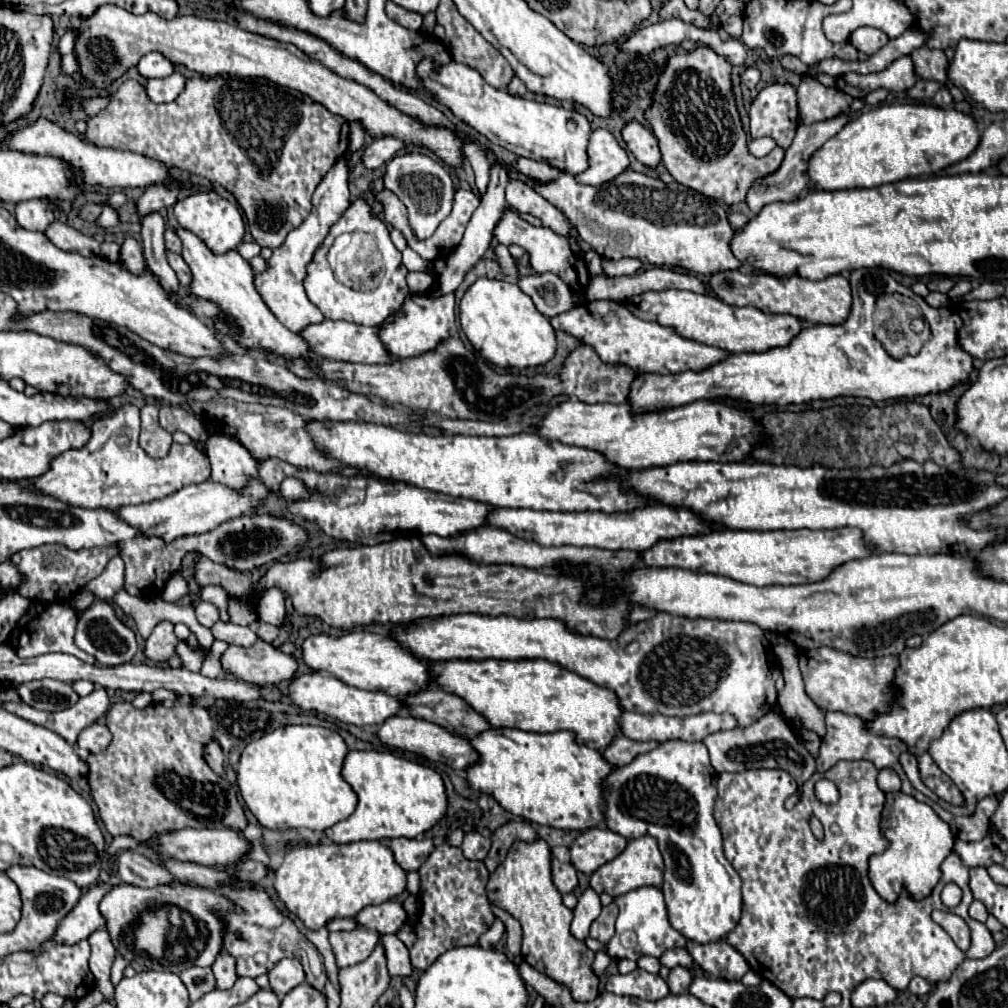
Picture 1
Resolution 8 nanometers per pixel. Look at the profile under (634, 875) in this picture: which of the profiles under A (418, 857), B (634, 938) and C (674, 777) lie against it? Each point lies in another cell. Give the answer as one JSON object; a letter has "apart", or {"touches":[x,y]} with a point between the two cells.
{"A":"apart","B":{"touches":[637,888]},"C":{"touches":[659,852]}}

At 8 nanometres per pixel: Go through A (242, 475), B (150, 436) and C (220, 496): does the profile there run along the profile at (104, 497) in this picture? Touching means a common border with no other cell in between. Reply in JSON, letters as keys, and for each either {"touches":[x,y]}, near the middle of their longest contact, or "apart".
{"A":{"touches":[209,466]},"B":{"touches":[140,442]},"C":{"touches":[163,497]}}

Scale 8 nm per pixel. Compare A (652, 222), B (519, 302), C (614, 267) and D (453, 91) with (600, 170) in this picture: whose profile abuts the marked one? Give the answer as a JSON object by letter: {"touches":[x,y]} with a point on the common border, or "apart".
{"A":{"touches":[584,184]},"B":"apart","C":"apart","D":{"touches":[586,155]}}

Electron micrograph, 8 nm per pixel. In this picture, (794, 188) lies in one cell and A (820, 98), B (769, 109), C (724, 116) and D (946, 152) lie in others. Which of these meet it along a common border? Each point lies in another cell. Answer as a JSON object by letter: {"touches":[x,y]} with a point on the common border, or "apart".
{"A":{"touches":[824,120]},"B":{"touches":[793,137]},"C":{"touches":[763,175]},"D":{"touches":[818,148]}}

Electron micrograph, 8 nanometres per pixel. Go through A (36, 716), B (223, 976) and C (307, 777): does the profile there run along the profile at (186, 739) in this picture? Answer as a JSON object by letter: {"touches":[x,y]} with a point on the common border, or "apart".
{"A":{"touches":[108,709]},"B":"apart","C":{"touches":[239,798]}}

